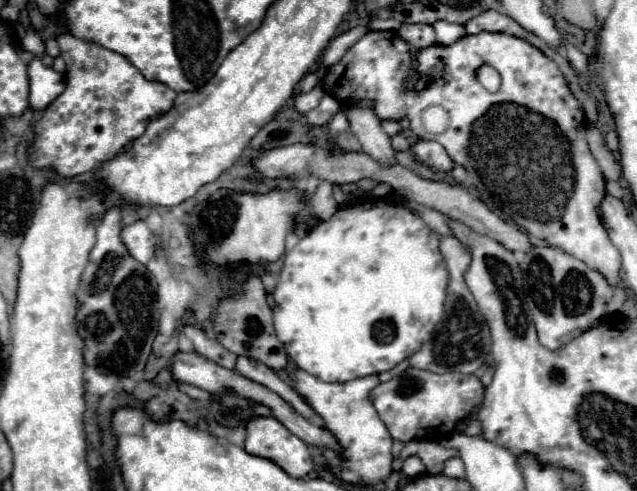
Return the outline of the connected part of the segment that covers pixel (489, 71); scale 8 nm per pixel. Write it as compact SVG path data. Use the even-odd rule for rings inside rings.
M481 65L481 67L477 69L477 79L479 79L479 83L481 83L485 89L489 89L489 91L497 91L497 89L499 89L499 83L501 83L499 73L497 73L493 67L489 67L489 65Z

